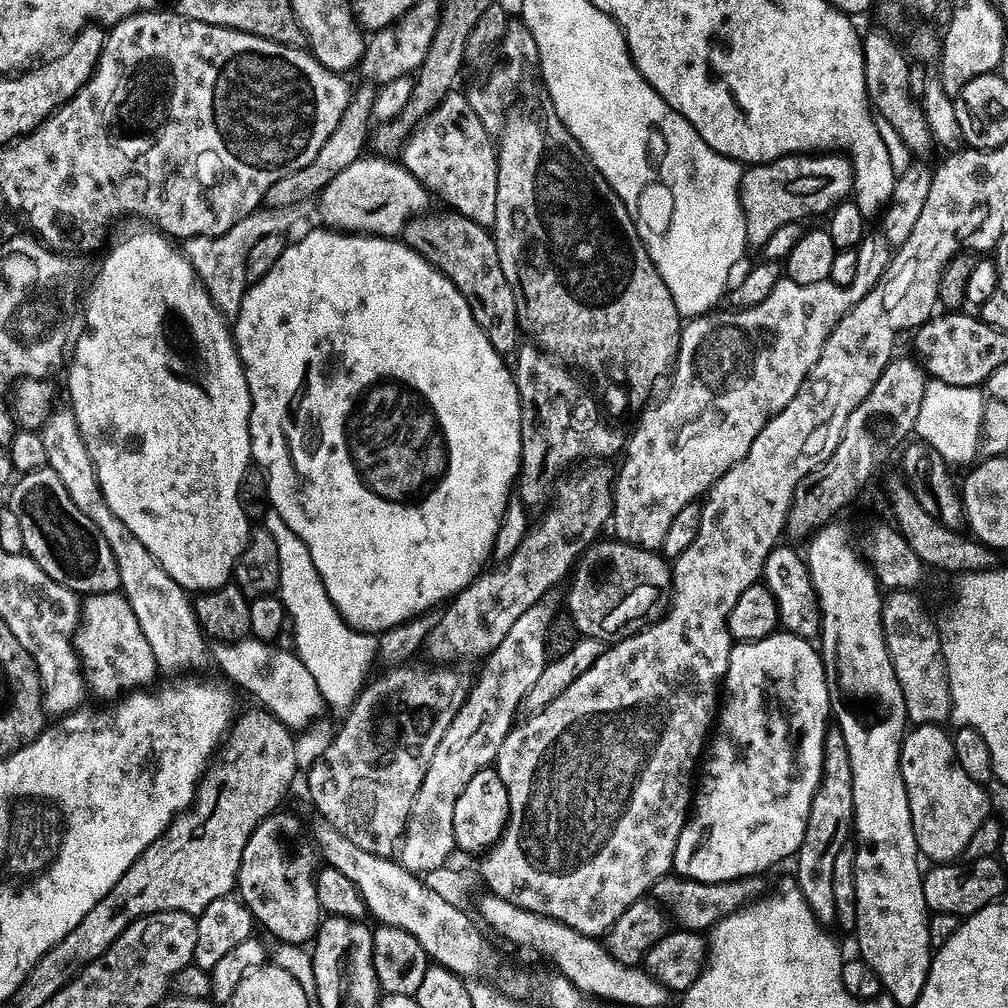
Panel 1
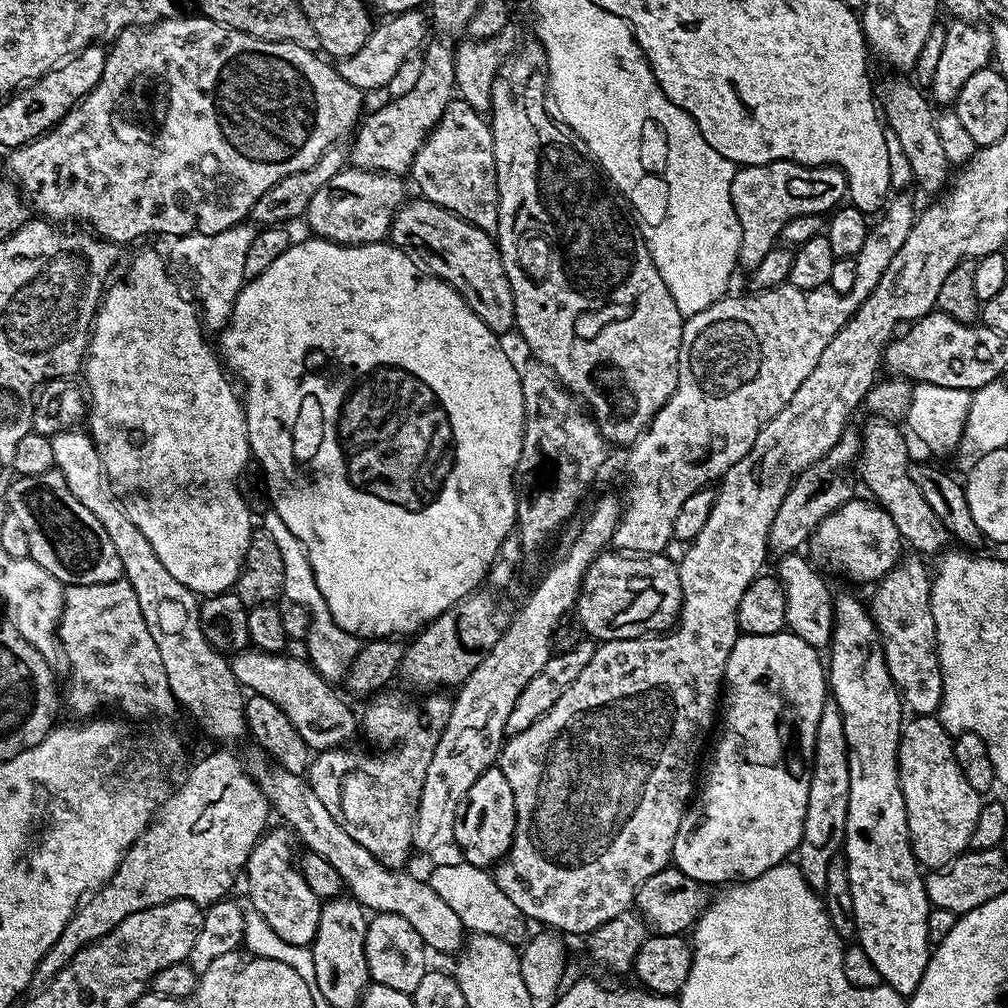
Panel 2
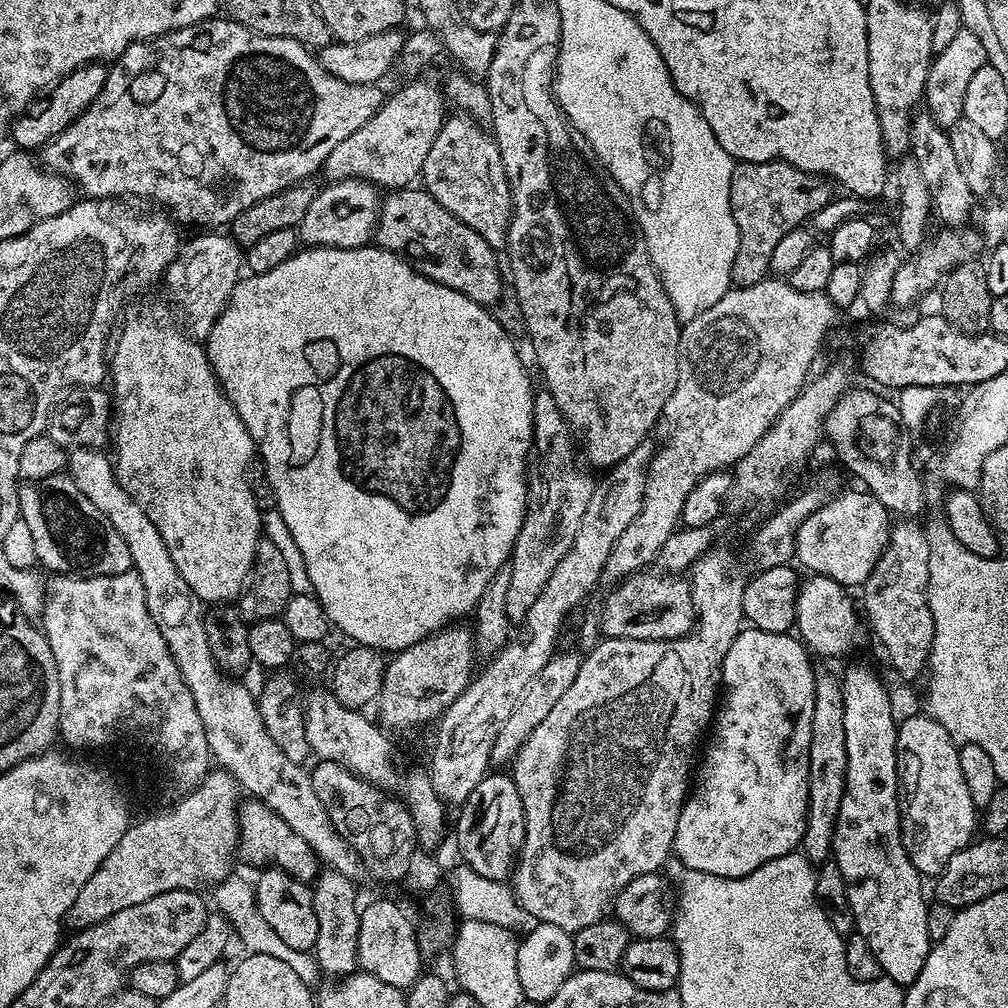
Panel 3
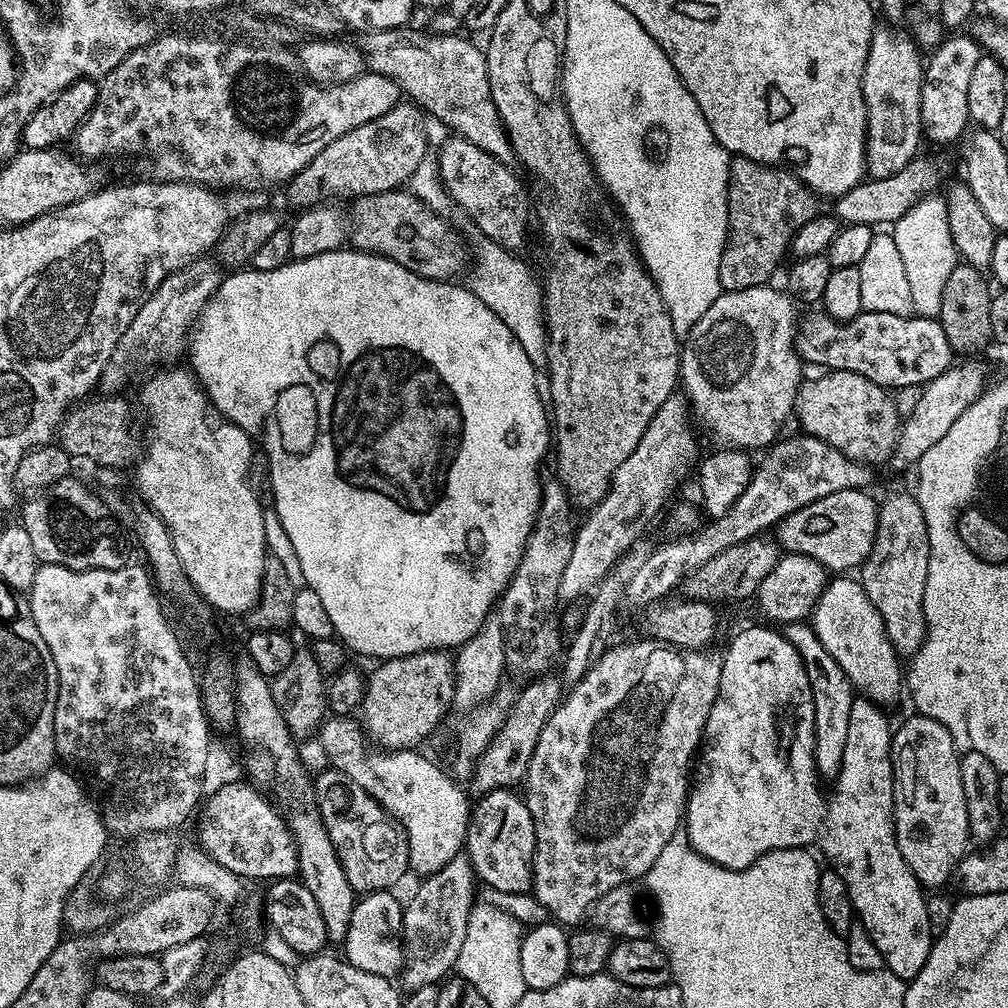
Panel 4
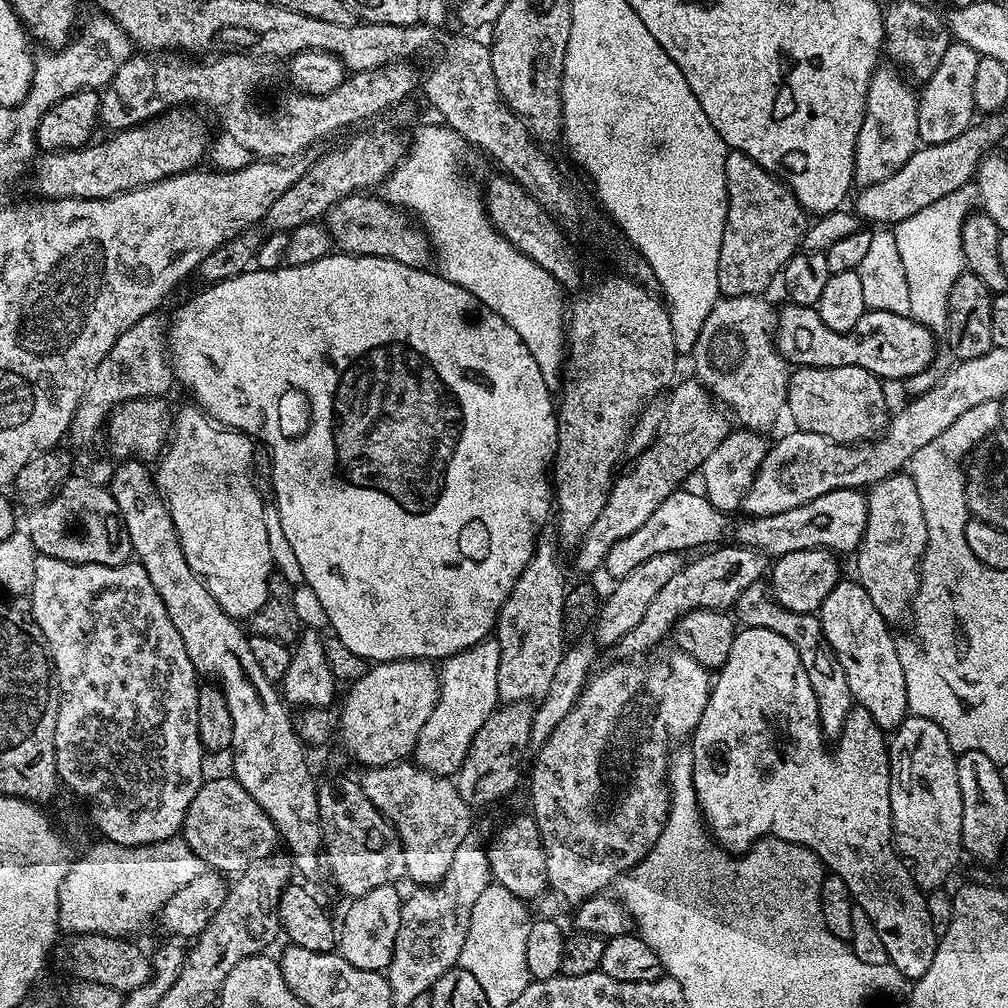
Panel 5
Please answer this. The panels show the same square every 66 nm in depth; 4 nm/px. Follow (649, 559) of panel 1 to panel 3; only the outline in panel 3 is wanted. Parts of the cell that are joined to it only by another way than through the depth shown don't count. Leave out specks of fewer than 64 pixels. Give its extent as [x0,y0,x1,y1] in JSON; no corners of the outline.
[598,570,696,640]

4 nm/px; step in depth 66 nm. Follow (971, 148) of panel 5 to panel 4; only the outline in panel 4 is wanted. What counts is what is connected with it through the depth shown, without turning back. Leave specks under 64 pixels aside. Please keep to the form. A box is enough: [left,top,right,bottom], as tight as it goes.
[833,156,940,228]

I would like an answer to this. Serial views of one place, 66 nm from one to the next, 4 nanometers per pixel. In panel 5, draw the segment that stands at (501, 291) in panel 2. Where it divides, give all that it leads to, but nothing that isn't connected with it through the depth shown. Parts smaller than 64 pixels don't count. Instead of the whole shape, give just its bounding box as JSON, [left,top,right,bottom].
[326,194,434,268]

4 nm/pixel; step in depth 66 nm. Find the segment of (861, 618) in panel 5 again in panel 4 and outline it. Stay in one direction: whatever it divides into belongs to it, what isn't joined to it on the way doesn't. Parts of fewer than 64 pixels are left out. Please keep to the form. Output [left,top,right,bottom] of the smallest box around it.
[810,574,906,706]

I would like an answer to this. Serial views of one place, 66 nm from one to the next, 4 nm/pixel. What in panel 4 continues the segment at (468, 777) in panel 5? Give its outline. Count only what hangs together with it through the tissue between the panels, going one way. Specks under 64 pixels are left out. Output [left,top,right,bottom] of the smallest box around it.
[471,674,562,798]

